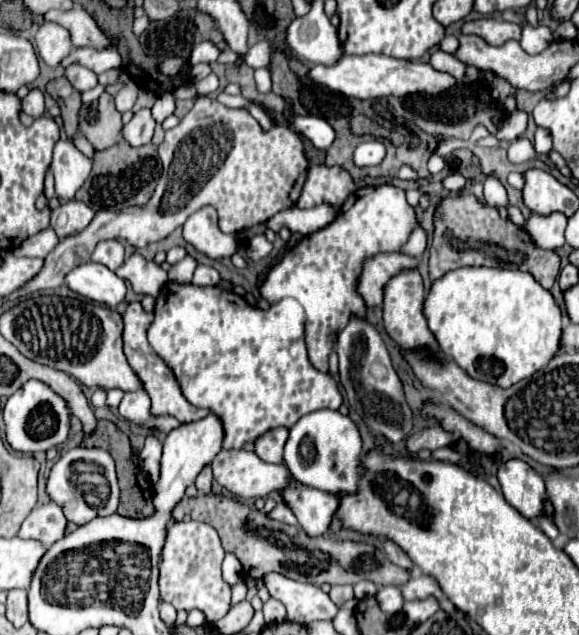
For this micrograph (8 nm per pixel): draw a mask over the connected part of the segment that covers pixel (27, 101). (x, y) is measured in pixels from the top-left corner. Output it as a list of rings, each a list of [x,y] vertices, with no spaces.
[[[32,88],[28,96],[22,100],[22,110],[34,118],[40,118],[44,114],[44,92],[38,88]]]

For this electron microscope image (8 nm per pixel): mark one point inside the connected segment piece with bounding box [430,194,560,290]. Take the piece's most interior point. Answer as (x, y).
(466, 234)

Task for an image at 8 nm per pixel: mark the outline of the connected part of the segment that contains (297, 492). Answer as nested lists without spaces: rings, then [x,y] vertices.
[[[292,478],[292,486],[282,492],[286,504],[296,512],[298,524],[304,528],[304,532],[312,538],[324,536],[330,530],[330,524],[336,518],[336,512],[340,508],[340,498],[320,492],[316,488],[302,486]]]

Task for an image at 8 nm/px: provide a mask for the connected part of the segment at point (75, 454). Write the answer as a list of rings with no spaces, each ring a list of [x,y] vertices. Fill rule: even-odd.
[[[102,448],[68,450],[52,466],[46,492],[56,504],[60,504],[60,508],[64,510],[64,516],[78,526],[84,526],[94,518],[116,514],[118,502],[120,502],[120,490],[116,482],[116,466],[112,456]]]

